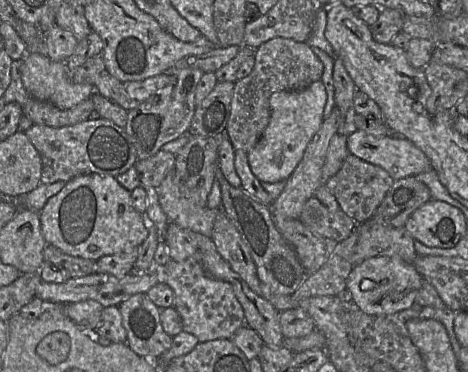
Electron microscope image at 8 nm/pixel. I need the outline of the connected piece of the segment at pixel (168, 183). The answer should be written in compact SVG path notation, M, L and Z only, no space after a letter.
M175 169L170 171L156 188L159 203L170 222L211 237L214 222L221 209L199 207L180 190L180 181Z

